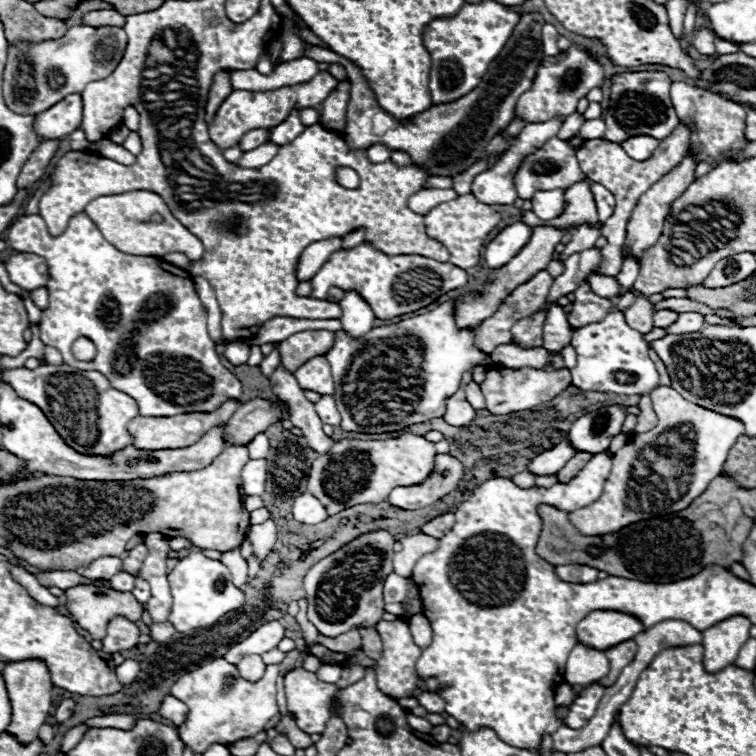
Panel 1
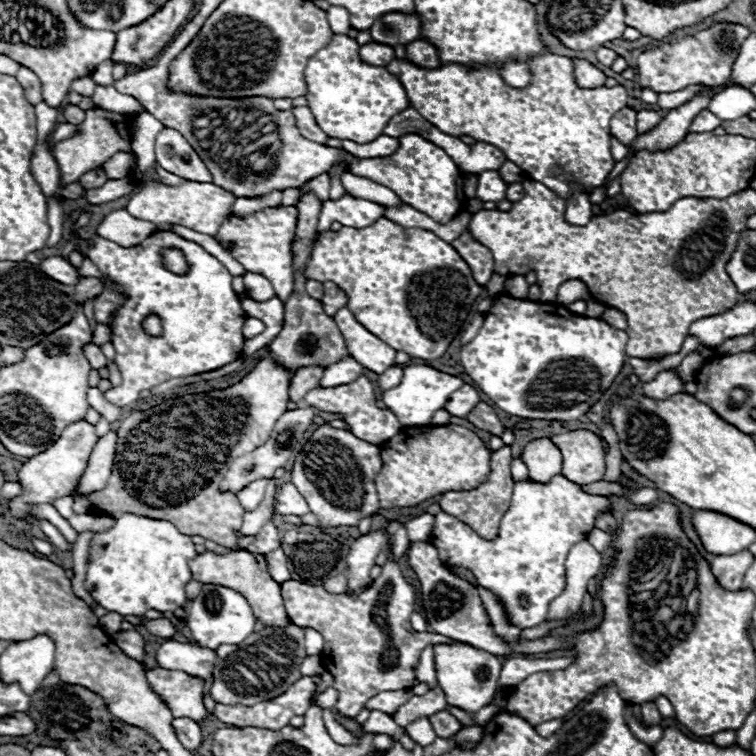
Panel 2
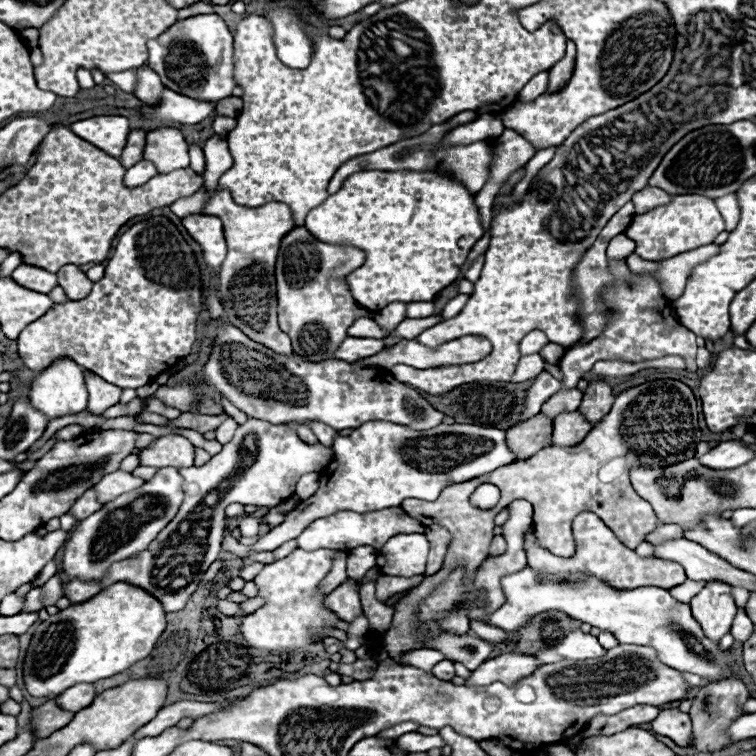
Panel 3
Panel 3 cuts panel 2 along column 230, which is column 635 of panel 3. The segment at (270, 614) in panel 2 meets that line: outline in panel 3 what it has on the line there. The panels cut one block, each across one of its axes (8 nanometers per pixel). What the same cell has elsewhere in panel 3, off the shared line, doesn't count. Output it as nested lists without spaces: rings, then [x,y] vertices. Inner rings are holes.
[[[582,512],[578,518],[574,518],[572,531],[576,538],[576,546],[578,546],[576,556],[558,558],[558,556],[550,554],[546,548],[542,548],[536,542],[532,528],[528,528],[524,532],[524,550],[528,554],[530,568],[538,574],[560,576],[562,580],[568,580],[570,578],[568,574],[576,574],[576,572],[580,572],[584,576],[596,576],[598,580],[606,582],[608,586],[612,586],[616,590],[634,590],[634,588],[642,588],[642,586],[658,586],[658,588],[670,590],[686,580],[684,568],[678,562],[638,556],[634,550],[620,544],[620,540],[614,536],[614,532],[610,532],[610,528],[606,528],[606,524],[602,524],[602,520],[598,520],[598,516],[594,516],[592,512]]]

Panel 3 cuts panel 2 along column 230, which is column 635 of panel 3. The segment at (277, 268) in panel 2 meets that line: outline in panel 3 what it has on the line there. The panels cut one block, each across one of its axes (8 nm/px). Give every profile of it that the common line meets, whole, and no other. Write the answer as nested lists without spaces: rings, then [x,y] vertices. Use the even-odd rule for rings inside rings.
[[[680,194],[680,196],[674,196],[664,206],[656,206],[654,210],[650,210],[646,214],[634,216],[634,220],[630,222],[630,226],[626,228],[624,234],[636,242],[636,254],[642,260],[658,262],[658,260],[666,260],[666,258],[682,254],[682,252],[690,252],[700,246],[712,244],[720,232],[724,232],[724,220],[712,198],[696,196],[696,194],[694,196]]]

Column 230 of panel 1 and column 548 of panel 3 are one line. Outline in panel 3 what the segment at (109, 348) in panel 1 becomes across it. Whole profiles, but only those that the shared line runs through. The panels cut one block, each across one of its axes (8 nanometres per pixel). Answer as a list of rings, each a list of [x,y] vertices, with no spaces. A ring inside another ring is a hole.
[[[610,260],[610,272],[614,274],[614,290],[606,292],[606,302],[616,310],[616,314],[612,316],[612,320],[608,322],[608,328],[602,332],[602,336],[598,336],[596,340],[584,344],[584,346],[574,346],[570,350],[564,352],[562,360],[560,360],[560,370],[564,374],[562,380],[556,380],[554,376],[550,376],[546,370],[534,380],[534,384],[528,390],[528,398],[526,398],[526,410],[522,412],[520,420],[526,420],[530,416],[536,416],[542,408],[542,404],[554,396],[554,392],[558,392],[560,388],[574,388],[578,384],[578,380],[592,370],[594,362],[598,360],[624,360],[624,362],[642,362],[642,360],[654,360],[654,358],[662,358],[668,354],[674,356],[682,356],[686,360],[686,368],[690,372],[696,372],[698,366],[694,364],[696,358],[696,336],[684,328],[682,324],[678,324],[678,320],[674,318],[672,306],[668,304],[668,300],[662,296],[660,286],[654,278],[646,278],[646,276],[636,276],[628,270],[628,266],[624,262],[614,262]],[[632,278],[634,284],[626,284],[626,280]]]

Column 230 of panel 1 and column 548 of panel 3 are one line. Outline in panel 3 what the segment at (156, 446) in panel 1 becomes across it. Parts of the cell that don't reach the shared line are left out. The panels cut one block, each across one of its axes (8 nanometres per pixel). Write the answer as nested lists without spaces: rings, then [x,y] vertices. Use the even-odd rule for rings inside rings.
[[[578,388],[572,390],[560,390],[556,392],[544,406],[542,406],[542,414],[554,418],[562,412],[570,412],[570,410],[578,410],[582,402],[582,392]]]

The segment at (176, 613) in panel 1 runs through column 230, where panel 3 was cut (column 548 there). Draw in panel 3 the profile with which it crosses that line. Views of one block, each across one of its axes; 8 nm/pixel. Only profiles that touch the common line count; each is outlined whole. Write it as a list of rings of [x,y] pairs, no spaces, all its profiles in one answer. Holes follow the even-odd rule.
[[[524,568],[522,572],[504,576],[502,588],[506,594],[504,606],[486,618],[490,626],[502,630],[518,630],[528,624],[534,614],[546,610],[562,610],[570,618],[588,622],[594,628],[610,630],[620,644],[638,644],[638,646],[652,646],[662,658],[664,664],[676,668],[680,672],[698,674],[710,682],[720,682],[730,678],[734,672],[734,662],[726,650],[720,648],[720,642],[708,640],[694,620],[690,612],[690,604],[678,602],[670,596],[668,590],[656,586],[642,586],[636,590],[618,592],[608,584],[600,582],[598,578],[582,578],[572,576],[566,582],[558,582],[556,576],[550,582],[538,584],[536,572],[532,568]]]

